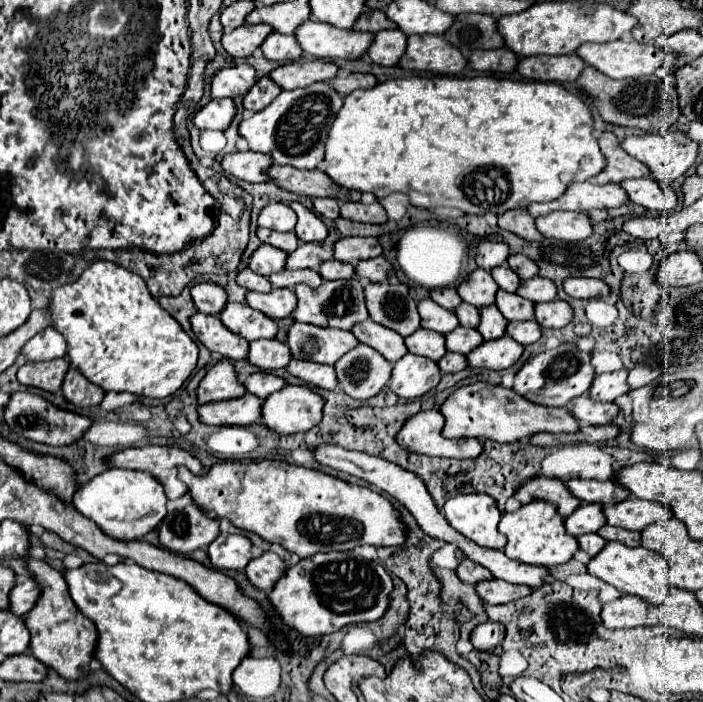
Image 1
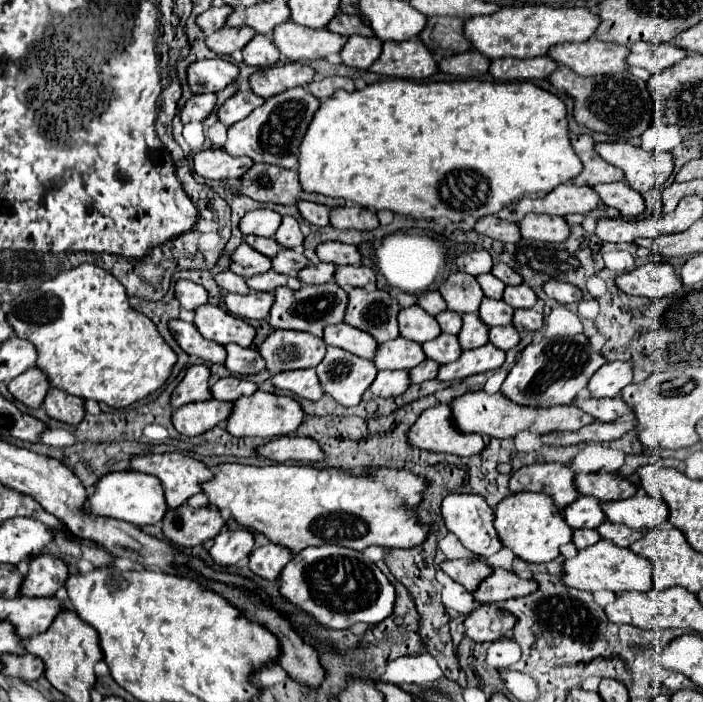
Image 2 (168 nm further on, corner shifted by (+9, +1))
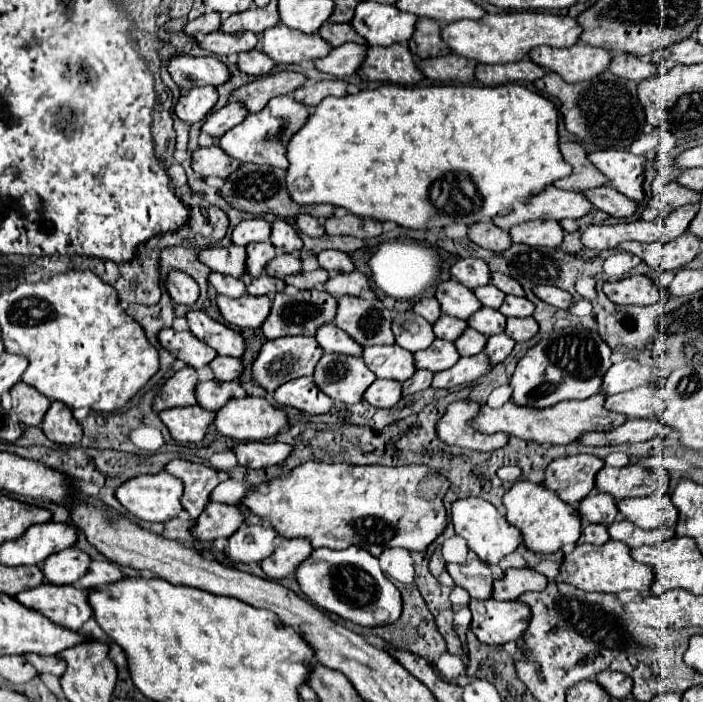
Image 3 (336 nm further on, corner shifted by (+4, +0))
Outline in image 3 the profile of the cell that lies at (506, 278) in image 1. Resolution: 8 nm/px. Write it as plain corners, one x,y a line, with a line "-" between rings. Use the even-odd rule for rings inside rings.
491,283
483,285
479,289
473,289
473,293
475,293
475,297
479,299
479,303
483,307
491,307
491,309
499,309
501,303
503,303
503,299
505,299
505,293
499,291
497,287
493,287

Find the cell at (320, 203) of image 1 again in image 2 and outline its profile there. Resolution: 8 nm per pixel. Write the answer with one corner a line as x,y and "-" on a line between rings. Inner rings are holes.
298,202
300,214
314,226
322,228
328,226
328,208
324,204
316,204
316,202

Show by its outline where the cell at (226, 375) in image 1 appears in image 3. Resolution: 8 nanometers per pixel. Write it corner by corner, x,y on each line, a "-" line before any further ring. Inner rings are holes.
183,367
175,371
159,389
153,399
153,411
163,411
171,407
185,407
195,405
195,385
197,373
191,367

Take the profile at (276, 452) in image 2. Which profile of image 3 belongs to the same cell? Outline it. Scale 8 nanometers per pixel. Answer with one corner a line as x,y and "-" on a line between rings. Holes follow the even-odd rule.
277,441
235,443
231,447
231,451
235,453
237,463
241,467
249,467
249,469
265,469
265,467
277,465
279,461
285,461
291,455
291,447
285,443
277,443

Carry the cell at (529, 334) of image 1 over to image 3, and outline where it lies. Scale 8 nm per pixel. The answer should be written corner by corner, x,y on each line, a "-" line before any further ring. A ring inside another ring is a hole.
505,333
491,335
487,339
487,345
485,345
485,353
487,353
491,365
505,361
505,357
513,351
513,345
515,345
515,341
511,341
511,337
507,337

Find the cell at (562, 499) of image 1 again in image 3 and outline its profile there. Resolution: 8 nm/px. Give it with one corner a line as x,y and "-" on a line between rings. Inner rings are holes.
587,453
555,459
545,469
543,485
573,505
595,489
595,475
603,465
603,459

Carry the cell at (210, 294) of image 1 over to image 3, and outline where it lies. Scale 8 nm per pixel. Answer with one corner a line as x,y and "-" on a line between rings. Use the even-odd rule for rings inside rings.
169,271
165,279
165,289
169,291
169,297
173,299
173,303
179,303
179,305
193,305
199,297
199,287
195,279
183,271

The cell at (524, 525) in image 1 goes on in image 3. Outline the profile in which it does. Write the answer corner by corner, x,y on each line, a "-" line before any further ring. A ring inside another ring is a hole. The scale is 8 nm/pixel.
517,481
505,495
503,505
507,509
505,517
511,525
521,529
523,541
527,549
537,553
555,553
563,545
571,545
581,535
581,517
577,509
573,509
569,503
561,501
559,495
541,483
531,481

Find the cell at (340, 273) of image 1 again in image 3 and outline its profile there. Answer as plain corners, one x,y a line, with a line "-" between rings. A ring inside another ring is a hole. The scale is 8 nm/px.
315,269
309,273
289,275
289,277
285,277
285,283
293,285
297,289
315,289
315,287
321,287
327,279
329,279
329,273
325,269

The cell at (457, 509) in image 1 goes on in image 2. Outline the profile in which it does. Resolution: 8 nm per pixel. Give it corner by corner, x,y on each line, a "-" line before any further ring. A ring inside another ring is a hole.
448,494
442,500
440,514
444,518
444,524
448,532
456,534
464,548
468,548
472,554
480,558
490,558
502,548
502,542
494,530
494,510
486,504
486,500
478,494

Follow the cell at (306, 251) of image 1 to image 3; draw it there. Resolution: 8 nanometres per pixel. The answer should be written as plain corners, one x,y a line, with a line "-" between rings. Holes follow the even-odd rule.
279,253
273,261
269,261
269,265
265,267
265,273
277,279
285,279
287,275
295,275
301,271
301,261
295,255
289,253

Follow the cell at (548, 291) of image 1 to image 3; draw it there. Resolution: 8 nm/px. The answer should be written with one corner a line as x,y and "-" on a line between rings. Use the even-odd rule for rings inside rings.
507,295
503,305
499,307
499,311
505,317
531,317
533,313
533,303
527,301
525,297
515,297
515,295

